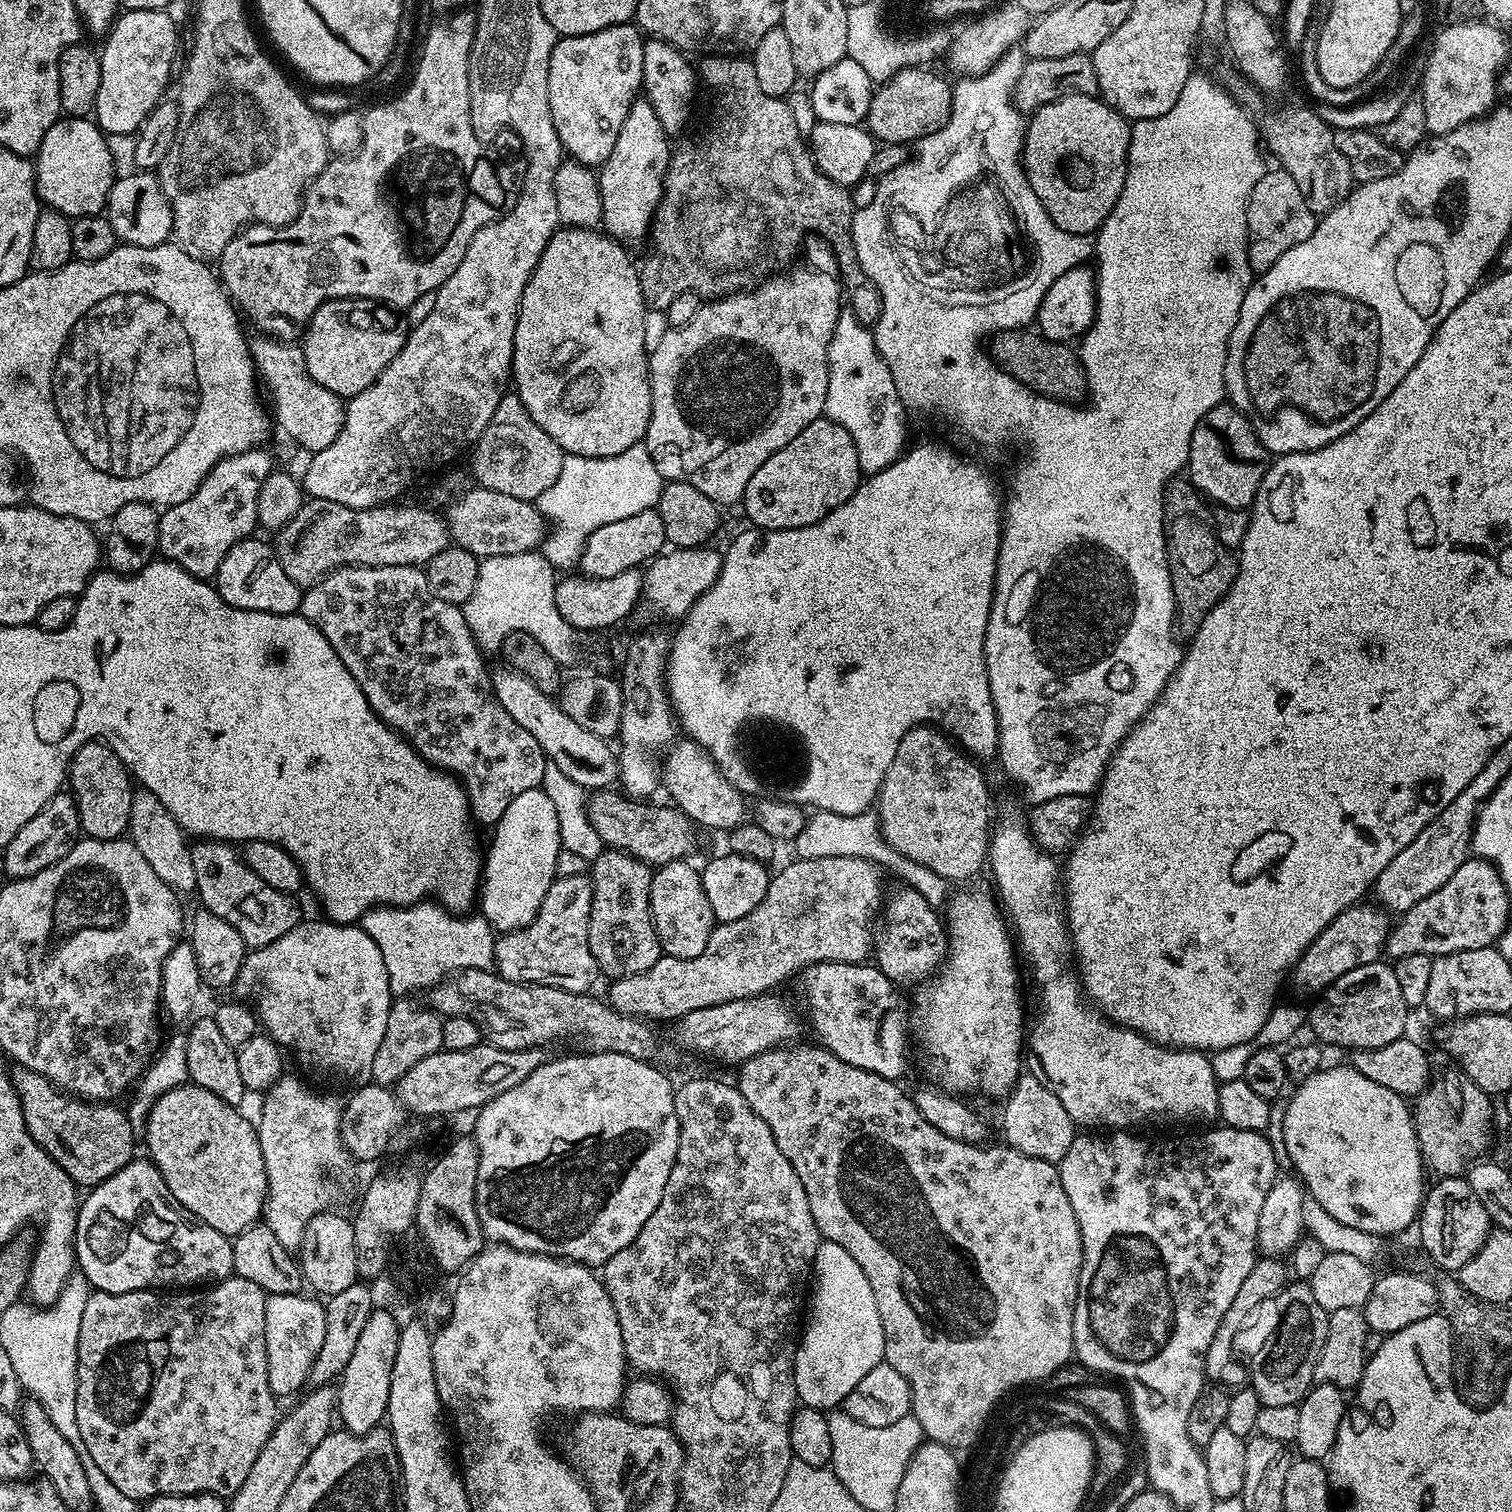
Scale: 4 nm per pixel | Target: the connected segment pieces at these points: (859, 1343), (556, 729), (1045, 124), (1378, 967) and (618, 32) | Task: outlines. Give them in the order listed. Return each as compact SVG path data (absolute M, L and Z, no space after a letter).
M829 1240L821 1242L816 1251L812 1270L814 1283L810 1288L810 1303L806 1308L806 1319L798 1336L794 1358L796 1399L806 1408L836 1410L843 1405L846 1394L850 1394L850 1390L854 1390L854 1386L858 1386L858 1382L862 1382L862 1378L866 1378L866 1374L870 1374L874 1366L882 1363L884 1358L882 1318L878 1318L878 1302L874 1302L874 1290L870 1290L870 1281L866 1274L862 1274L862 1266L858 1266L858 1262L854 1262L854 1258L850 1258L850 1254L842 1250L842 1246Z
M507 666L493 667L490 675L492 689L502 702L502 710L522 726L522 730L530 730L534 734L534 742L542 746L545 757L552 760L555 765L566 774L571 781L585 790L608 790L619 781L620 758L615 747L611 748L609 741L598 734L590 734L590 730L582 730L570 714L560 709L559 703L549 693L538 690L530 678L521 672L516 672Z
M1096 96L1058 98L1031 113L1024 130L1024 169L1050 218L1070 234L1092 236L1114 210L1128 169L1129 121Z
M1377 962L1358 966L1358 970L1350 970L1350 974L1342 974L1331 984L1319 993L1316 1005L1313 1006L1312 1012L1307 1013L1306 1024L1317 1041L1321 1045L1329 1046L1333 1044L1336 1048L1348 1048L1355 1050L1357 1048L1377 1048L1386 1046L1390 1042L1401 1039L1405 1035L1404 1027L1408 1024L1408 1015L1410 1009L1406 998L1402 998L1402 990L1398 986L1398 978L1394 978L1394 967L1391 963Z
M629 22L610 26L581 36L560 36L550 54L550 114L554 118L554 130L560 144L571 159L580 164L599 166L610 158L614 142L618 142L618 133L622 131L622 122L630 114L630 106L641 95L644 75L642 74L642 50L645 37L635 23Z

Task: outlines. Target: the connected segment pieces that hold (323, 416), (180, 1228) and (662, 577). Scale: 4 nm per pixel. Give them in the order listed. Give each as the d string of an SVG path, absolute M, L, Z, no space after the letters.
M263 334L257 337L250 344L252 362L256 366L259 383L268 387L268 396L272 399L270 412L275 427L277 424L298 447L305 448L305 453L326 450L326 446L334 442L344 425L345 401L310 378L304 361L304 349L299 343L276 340Z
M133 1158L110 1178L91 1189L76 1210L76 1263L79 1275L97 1292L126 1294L145 1290L168 1290L173 1286L204 1286L233 1275L232 1241L214 1226L206 1226L166 1186L162 1174L147 1158Z
M705 546L702 548L672 548L656 557L643 569L644 585L640 600L636 603L634 620L640 626L652 626L660 619L679 621L687 616L692 603L714 586L724 565L721 549Z

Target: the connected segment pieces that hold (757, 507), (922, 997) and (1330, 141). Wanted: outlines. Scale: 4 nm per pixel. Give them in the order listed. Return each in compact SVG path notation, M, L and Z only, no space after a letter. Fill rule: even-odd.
M821 418L810 422L794 442L786 442L778 454L766 458L754 478L744 488L742 509L748 515L749 525L764 530L790 530L810 526L830 510L842 506L852 497L862 482L858 466L858 450L850 430L838 426L838 422Z
M991 891L988 892L960 892L956 897L953 898L952 901L948 904L948 916L946 912L946 931L948 934L948 954L946 957L946 963L939 969L939 972L924 981L923 984L919 985L915 989L916 992L916 1010L914 1006L914 1036L920 1039L920 1044L924 1047L924 1052L928 1055L928 1064L932 1067L932 1072L936 1075L935 1083L939 1085L939 1087L953 1093L953 1094L965 1094L964 1092L981 1092L984 1096L1000 1096L999 1098L1007 1097L1008 1093L1011 1092L1012 1087L1015 1086L1017 1078L1022 1075L1022 1068L1020 1068L1020 1051L1025 1051L1026 1048L1026 1024L1024 1028L1024 1004L1020 1001L1020 972L1016 969L1016 964L1018 965L1018 952L1014 947L1014 937L1010 931L1010 925L1002 915L1002 909L998 903L997 897L993 895Z
M1284 108L1281 112L1272 112L1262 120L1262 140L1267 151L1276 155L1279 167L1294 182L1298 182L1298 190L1302 190L1302 198L1306 198L1306 206L1317 214L1332 209L1335 204L1343 202L1354 187L1350 174L1350 162L1346 162L1346 154L1338 150L1336 132L1319 117L1311 108Z

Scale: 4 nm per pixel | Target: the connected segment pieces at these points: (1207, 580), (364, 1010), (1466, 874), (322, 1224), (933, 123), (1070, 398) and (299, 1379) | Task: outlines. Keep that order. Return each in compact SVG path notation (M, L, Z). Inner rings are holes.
M1173 478L1164 489L1164 531L1176 603L1174 624L1179 631L1181 628L1185 634L1191 634L1198 630L1206 614L1210 614L1210 610L1230 590L1236 577L1238 560L1229 548L1218 542L1209 505L1187 479Z
M327 918L319 919L305 919L296 924L294 930L290 930L290 934L282 934L282 938L270 942L270 946L251 949L245 955L242 966L238 970L234 992L241 1001L247 1002L254 1009L257 1021L262 1025L263 1031L271 1036L281 1049L287 1050L289 1053L292 1051L302 1067L328 1072L346 1080L356 1080L357 1085L362 1085L371 1081L374 1057L378 1054L378 1046L382 1046L382 1038L386 1035L386 1018L390 1018L394 999L386 974L386 962L382 962L382 950L378 950L374 938L370 938L370 934L366 934L363 927L356 924L333 924Z
M1470 858L1434 890L1434 894L1426 894L1422 902L1414 902L1410 910L1406 910L1399 917L1400 920L1391 925L1388 933L1388 941L1384 944L1384 950L1393 961L1400 960L1410 954L1426 954L1433 958L1445 956L1458 950L1478 950L1479 948L1491 948L1497 943L1500 935L1506 930L1510 921L1508 915L1510 898L1506 894L1506 886L1498 874L1495 864L1491 860Z
M336 1210L320 1212L314 1218L310 1218L298 1249L298 1263L303 1283L307 1287L309 1284L313 1293L321 1292L316 1293L321 1297L339 1294L341 1290L347 1290L351 1284L357 1283L353 1221L348 1216L339 1216Z
M928 66L906 68L873 91L866 128L884 144L911 145L946 126L952 113L952 84Z
M1009 330L995 333L991 337L990 355L992 359L996 361L1003 372L1010 374L1016 380L1020 380L1027 388L1034 390L1040 396L1048 396L1052 400L1065 402L1083 401L1086 396L1086 381L1084 379L1084 366L1077 349L1058 340L1045 340L1043 336L1035 331L1032 331L1033 333L1028 331L1032 330Z
M300 1292L271 1294L266 1302L266 1362L270 1390L277 1398L299 1393L308 1384L310 1366L314 1366L314 1358L318 1358L326 1335L324 1304L311 1295L304 1295Z

